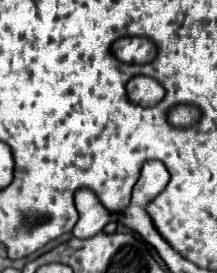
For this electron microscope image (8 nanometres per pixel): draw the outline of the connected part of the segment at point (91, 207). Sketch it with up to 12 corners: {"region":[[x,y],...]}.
{"region":[[90,190],[74,200],[80,220],[74,238],[90,238],[116,218]]}

